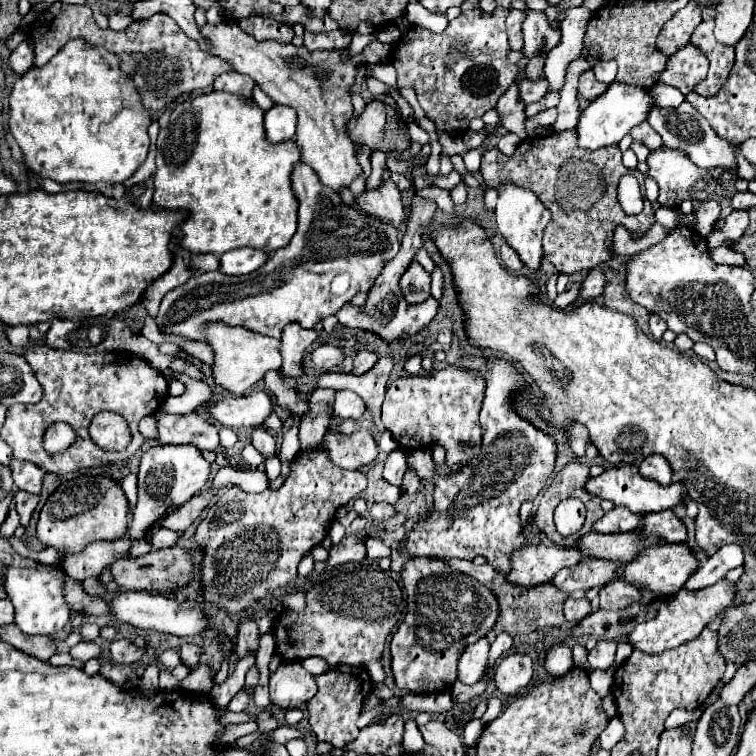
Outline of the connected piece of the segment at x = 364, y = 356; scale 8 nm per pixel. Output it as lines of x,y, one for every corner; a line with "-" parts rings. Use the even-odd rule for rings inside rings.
360,350
358,356
356,356
356,360
354,360
354,370
352,372
354,374
364,374
364,372
368,372
376,364
376,360
378,360
378,356
374,352

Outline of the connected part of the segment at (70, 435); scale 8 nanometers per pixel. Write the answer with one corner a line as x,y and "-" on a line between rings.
57,422
48,427
44,436
44,448
50,454
64,452
66,448
76,442
76,434
72,427
63,422

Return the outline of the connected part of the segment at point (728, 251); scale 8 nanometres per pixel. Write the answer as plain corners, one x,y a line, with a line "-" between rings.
728,246
710,250
710,256
712,256
714,262
720,262
720,264
728,264
728,266
746,266
744,254
736,252
734,248
728,248

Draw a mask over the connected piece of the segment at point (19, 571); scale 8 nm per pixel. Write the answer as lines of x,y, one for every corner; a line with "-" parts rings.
8,566
6,568
6,594
10,596
14,610
16,610
16,626
24,630
26,634
54,634
62,630
72,610
62,600
62,568
42,566
42,570
30,570
30,568
18,568

